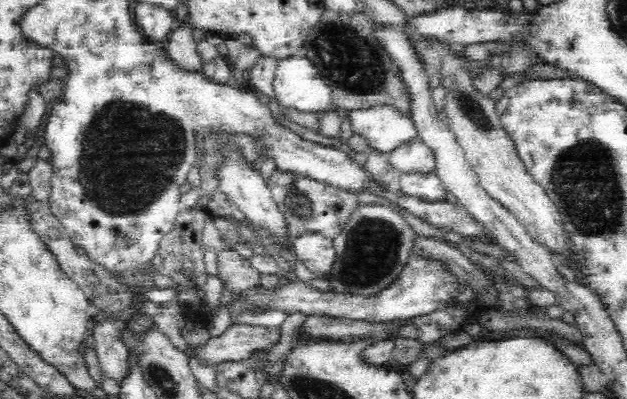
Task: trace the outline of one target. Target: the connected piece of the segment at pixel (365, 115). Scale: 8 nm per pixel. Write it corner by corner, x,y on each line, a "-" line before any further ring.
393,107
351,108
341,114
349,119
352,133
365,137
369,147
379,151
388,153
399,143
405,143
407,139
417,136
416,127
411,118
400,115

